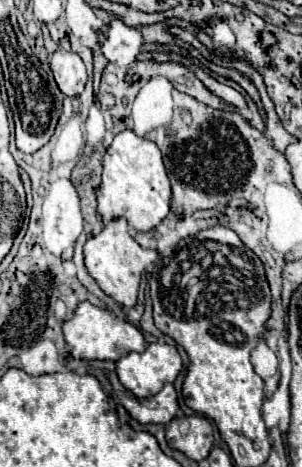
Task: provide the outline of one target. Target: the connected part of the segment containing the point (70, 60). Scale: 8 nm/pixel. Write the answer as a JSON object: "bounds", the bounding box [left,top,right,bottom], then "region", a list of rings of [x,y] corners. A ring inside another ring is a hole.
{"bounds":[50,50,86,96],"region":[[[58,50],[50,56],[50,70],[66,96],[78,96],[86,84],[86,66],[76,52]]]}

